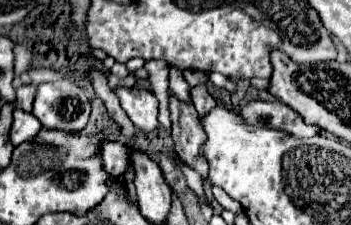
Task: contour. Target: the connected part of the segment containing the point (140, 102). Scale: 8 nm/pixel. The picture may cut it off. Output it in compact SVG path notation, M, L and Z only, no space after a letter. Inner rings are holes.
M140 87L132 89L114 89L120 97L120 105L126 115L132 119L136 129L144 133L152 133L158 129L158 99Z

